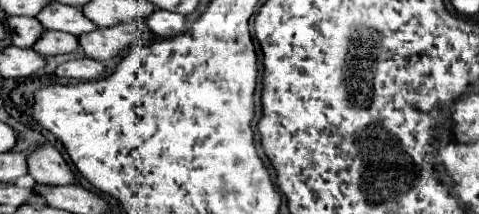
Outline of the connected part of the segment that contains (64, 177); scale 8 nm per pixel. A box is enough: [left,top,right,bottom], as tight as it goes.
[28,145,76,187]

